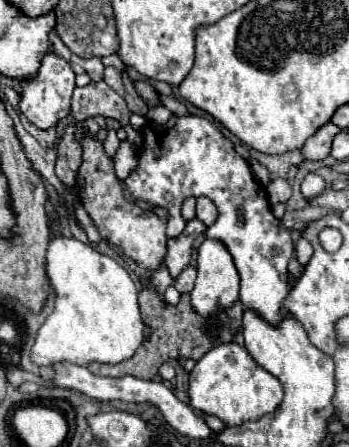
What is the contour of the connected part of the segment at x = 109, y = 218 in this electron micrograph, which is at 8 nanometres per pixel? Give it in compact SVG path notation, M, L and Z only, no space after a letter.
M84 129L80 145L82 145L82 165L78 169L74 187L78 191L82 207L98 227L102 239L120 247L124 255L136 261L138 265L146 269L158 269L166 255L166 221L162 221L154 211L142 209L124 197L122 183L114 173L114 163L106 155L102 141L98 141Z

